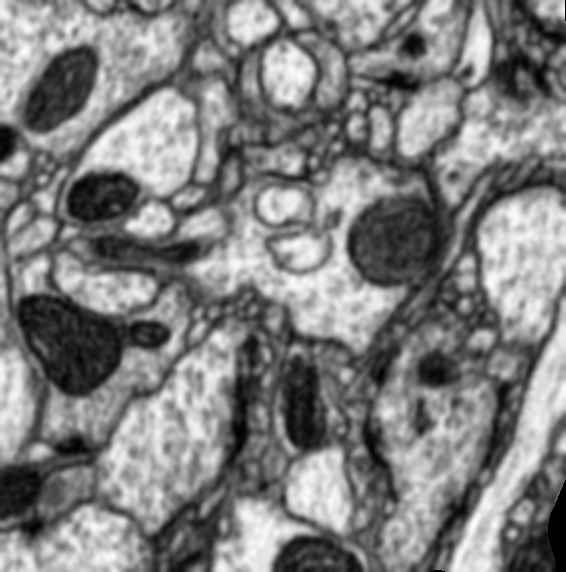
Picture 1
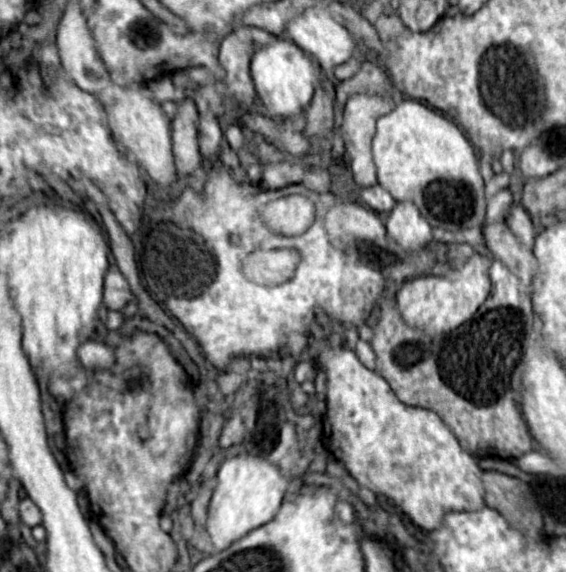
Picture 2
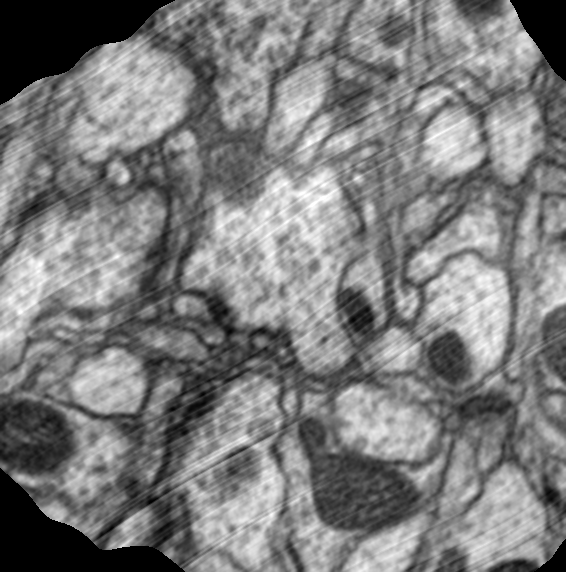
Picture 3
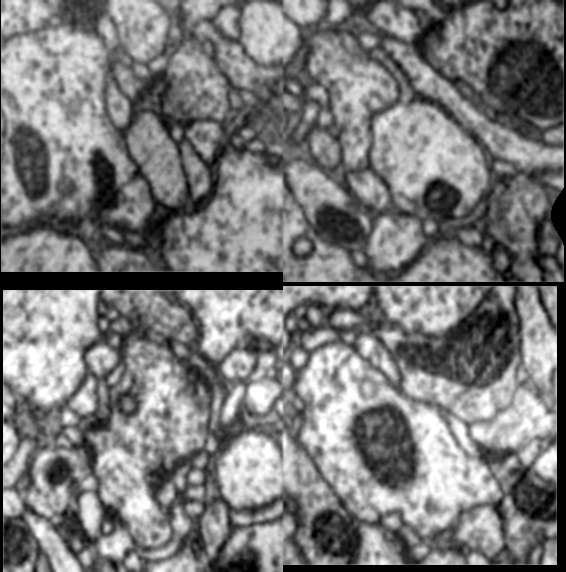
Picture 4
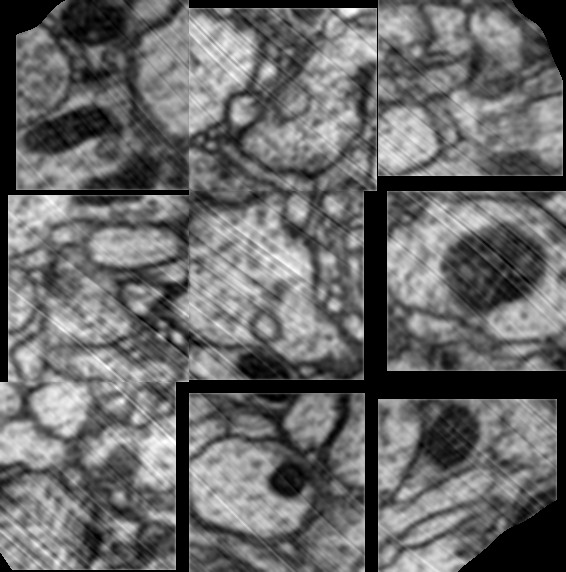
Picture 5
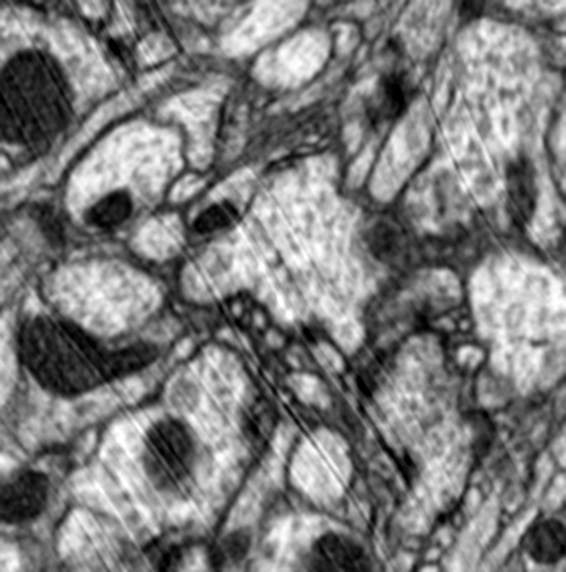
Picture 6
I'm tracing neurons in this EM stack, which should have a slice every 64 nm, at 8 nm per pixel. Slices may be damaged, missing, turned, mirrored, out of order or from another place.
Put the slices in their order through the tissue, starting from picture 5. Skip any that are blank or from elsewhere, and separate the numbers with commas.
5, 4, 6, 3, 2, 1

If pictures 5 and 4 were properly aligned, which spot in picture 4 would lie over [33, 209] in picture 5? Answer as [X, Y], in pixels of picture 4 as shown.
[83, 107]

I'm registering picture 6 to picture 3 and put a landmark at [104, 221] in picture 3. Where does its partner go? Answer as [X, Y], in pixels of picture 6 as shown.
[441, 390]

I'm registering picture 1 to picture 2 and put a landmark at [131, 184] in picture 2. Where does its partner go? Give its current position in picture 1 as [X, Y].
[442, 171]

